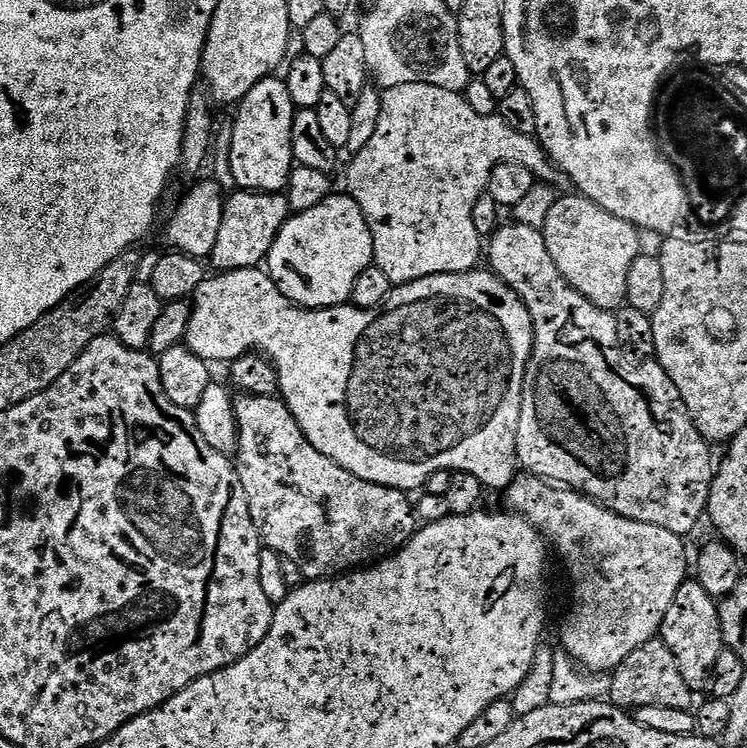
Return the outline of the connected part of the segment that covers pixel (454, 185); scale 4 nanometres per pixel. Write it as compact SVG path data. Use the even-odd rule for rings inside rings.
M407 84L406 86L394 86L387 89L380 97L378 130L374 130L374 138L370 138L370 142L366 142L366 146L362 146L362 150L355 153L351 159L352 161L348 164L348 188L346 188L346 192L354 202L358 202L362 214L370 226L370 234L374 238L375 267L384 271L386 278L390 278L393 286L409 284L415 280L430 278L438 274L471 272L479 265L476 264L479 260L481 263L482 237L478 234L478 230L474 230L474 202L478 202L478 198L487 193L490 174L499 164L514 162L518 166L533 169L537 181L549 184L560 194L571 193L574 188L572 179L553 164L552 159L548 157L548 151L540 145L540 141L535 136L518 134L518 130L506 126L506 122L498 114L494 116L478 114L478 110L474 110L474 106L470 106L468 99L461 93L442 90L442 86L430 86L429 84Z

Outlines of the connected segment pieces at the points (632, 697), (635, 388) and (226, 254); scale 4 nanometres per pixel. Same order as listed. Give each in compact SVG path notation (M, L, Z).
M657 638L638 646L630 658L626 658L616 667L616 671L610 676L610 700L616 707L625 710L635 710L642 706L666 706L670 710L689 710L693 707L694 693L686 681L682 679L682 673L678 670L678 662L674 662L674 654L664 644L663 640Z
M515 222L505 223L503 226L496 229L492 233L486 244L486 264L495 276L506 282L515 292L524 299L524 305L530 310L530 318L532 319L533 334L532 334L532 357L528 363L528 373L524 379L524 401L522 402L522 414L518 418L518 434L516 435L516 459L519 467L523 469L527 475L538 476L541 480L547 480L553 484L561 485L565 488L570 488L574 492L583 492L585 496L589 496L596 503L604 508L609 508L614 514L618 514L622 518L630 518L634 522L646 522L650 526L662 526L662 530L670 530L674 534L678 534L682 538L688 538L688 535L695 530L700 524L700 519L705 519L708 511L708 499L710 498L710 490L712 489L712 477L714 475L714 460L712 464L712 452L709 441L702 438L702 434L698 434L698 430L694 426L694 422L690 418L690 414L686 410L686 402L682 402L682 394L678 394L678 386L674 386L674 382L670 382L670 374L666 374L666 370L662 370L662 366L658 362L640 362L637 368L631 368L628 365L629 357L626 355L623 348L618 342L618 326L616 325L616 317L611 312L602 310L598 306L594 306L586 298L582 298L582 294L578 294L578 290L574 290L574 286L570 286L566 282L566 278L562 278L562 274L558 274L558 266L554 266L554 258L550 258L550 250L546 250L546 242L544 241L543 231L539 228L531 228L525 224Z
M236 190L224 201L222 226L216 231L218 242L210 250L213 269L233 272L243 268L258 268L267 261L270 250L288 220L288 197L275 192L246 192Z

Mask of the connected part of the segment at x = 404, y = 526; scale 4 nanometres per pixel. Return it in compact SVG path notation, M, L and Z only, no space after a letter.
M240 394L234 400L236 406L236 421L238 422L238 448L234 457L236 473L240 476L242 490L246 490L246 498L250 506L250 514L254 518L254 526L258 530L260 539L265 549L273 548L285 561L296 563L300 573L309 581L327 580L337 576L345 575L353 570L359 570L365 566L371 566L389 556L399 552L401 548L408 545L409 540L416 535L418 523L416 524L416 512L412 509L409 493L401 492L399 488L387 488L381 484L371 484L354 474L350 474L342 466L338 466L326 454L322 454L306 438L306 434L298 426L294 414L284 403L283 399L275 395L258 396L255 394Z

